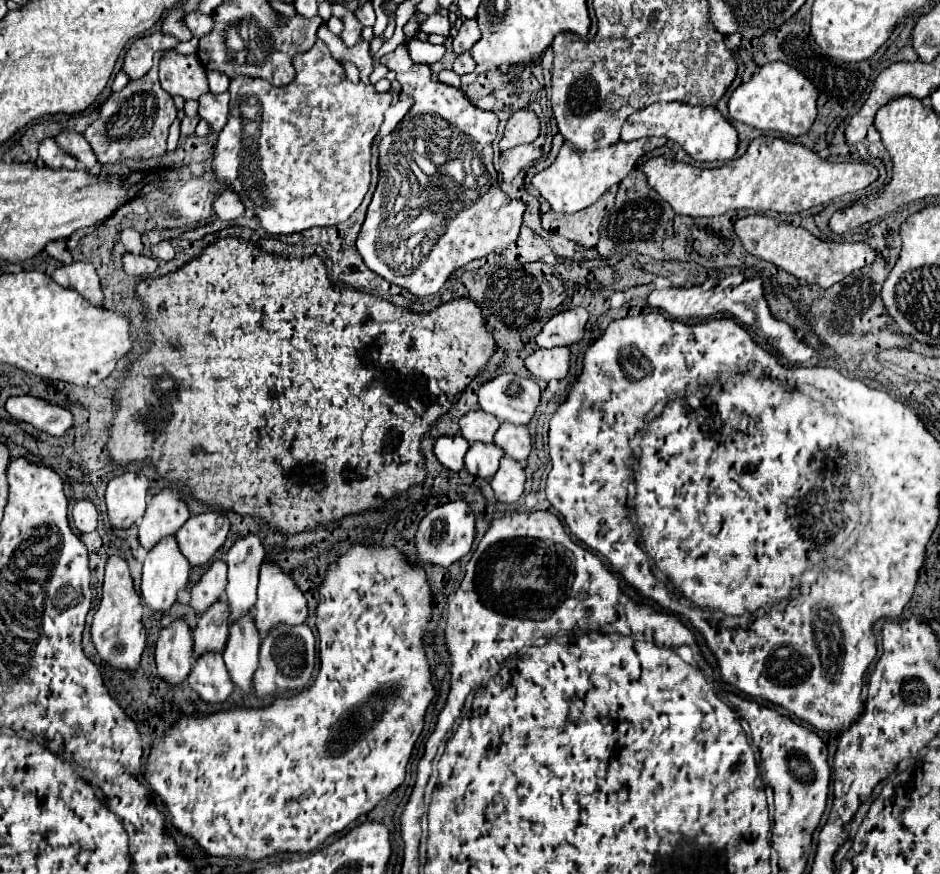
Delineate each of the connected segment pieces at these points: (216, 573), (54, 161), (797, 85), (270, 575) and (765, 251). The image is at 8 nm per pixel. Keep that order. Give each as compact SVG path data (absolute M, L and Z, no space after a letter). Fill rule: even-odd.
M214 560L208 570L202 574L200 582L192 588L190 606L196 614L204 614L210 606L224 600L226 588L226 566L222 560Z
M46 138L44 144L40 144L40 160L50 168L56 168L56 170L74 170L78 168L78 162L70 156L70 154L64 154L64 150L60 150L54 142L54 138Z
M784 62L764 64L750 82L740 84L728 100L728 118L758 130L778 132L782 136L806 134L816 118L816 88L794 66Z
M264 564L260 570L260 584L258 584L258 602L254 606L254 624L260 632L260 636L264 638L272 628L286 624L286 626L298 626L304 624L308 620L308 606L306 606L306 598L304 594L298 590L298 586L294 584L294 580L284 574L278 566L274 564Z
M758 214L758 216L746 216L740 218L734 224L734 230L742 242L742 246L752 254L758 256L776 268L786 270L788 274L806 280L808 284L816 284L820 288L830 288L832 284L840 282L844 276L850 272L870 264L876 258L876 252L862 242L824 242L814 238L808 230L804 228L794 228L782 220Z

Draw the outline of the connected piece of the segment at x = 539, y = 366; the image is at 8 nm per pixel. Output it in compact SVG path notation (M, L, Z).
M566 346L542 350L538 348L534 354L526 358L526 368L534 378L540 380L562 380L570 368L570 350Z

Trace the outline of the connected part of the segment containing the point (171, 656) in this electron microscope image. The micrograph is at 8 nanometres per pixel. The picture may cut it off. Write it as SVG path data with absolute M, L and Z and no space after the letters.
M176 620L160 632L156 642L156 668L158 676L172 686L182 684L194 664L192 632L186 622Z

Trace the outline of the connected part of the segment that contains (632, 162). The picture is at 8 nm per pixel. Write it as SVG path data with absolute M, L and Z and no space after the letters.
M646 138L634 142L616 142L612 146L598 148L592 152L580 152L570 142L564 142L556 160L532 178L532 186L540 192L542 198L548 200L554 212L574 214L594 204L610 186L620 184L644 154Z

